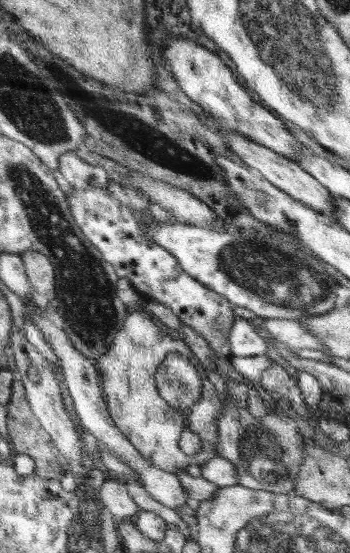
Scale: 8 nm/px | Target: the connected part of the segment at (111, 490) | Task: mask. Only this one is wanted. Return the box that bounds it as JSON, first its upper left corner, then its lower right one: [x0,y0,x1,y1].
[99,480,140,524]

